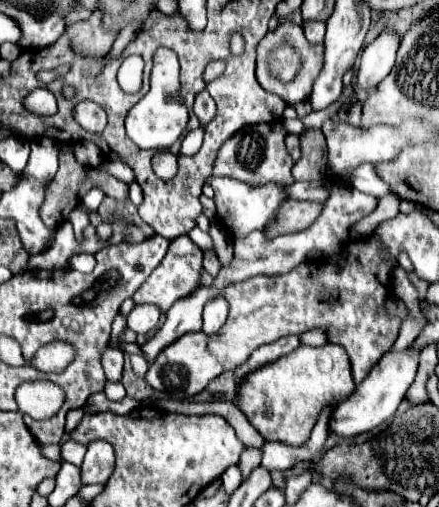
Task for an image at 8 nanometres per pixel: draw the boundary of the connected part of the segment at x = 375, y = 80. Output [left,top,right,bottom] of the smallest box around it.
[358,29,400,89]

